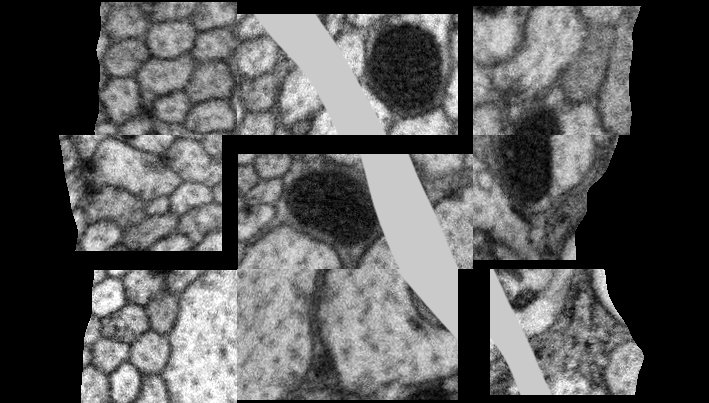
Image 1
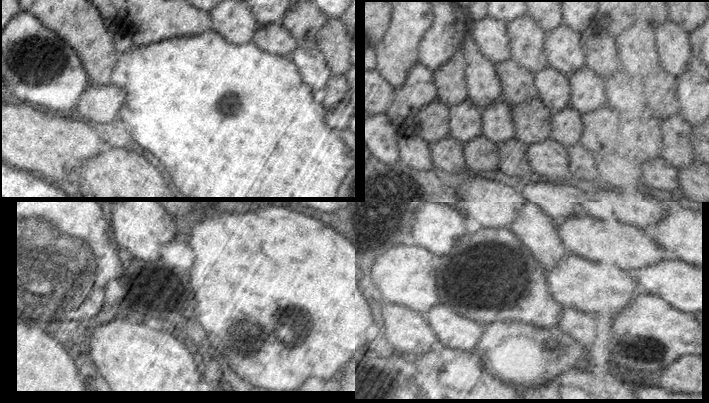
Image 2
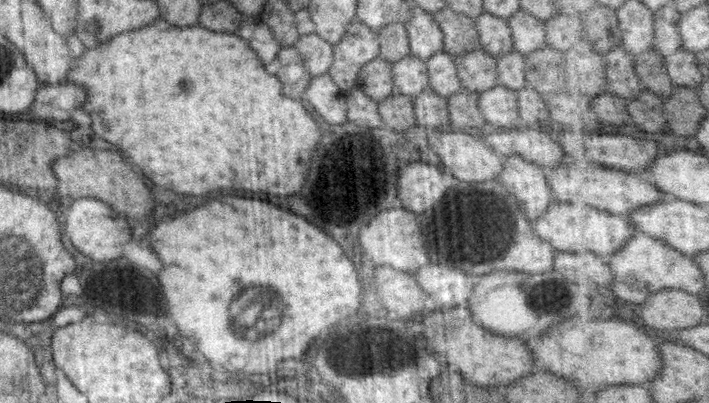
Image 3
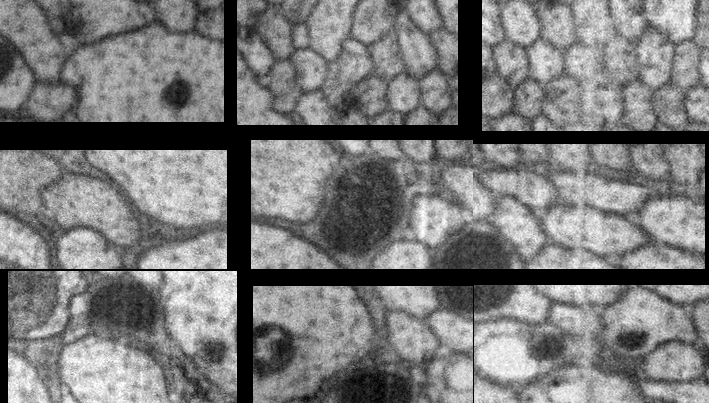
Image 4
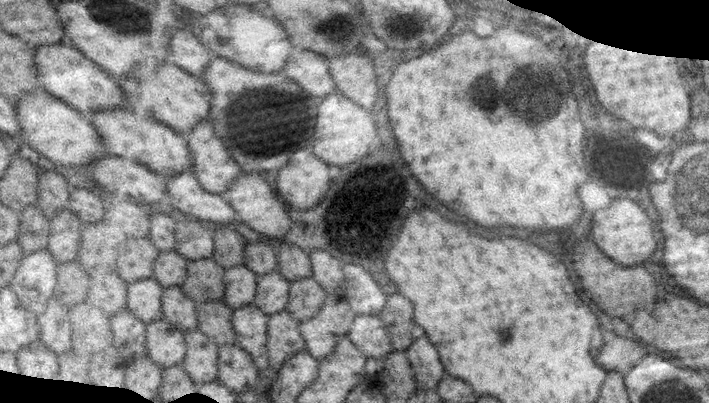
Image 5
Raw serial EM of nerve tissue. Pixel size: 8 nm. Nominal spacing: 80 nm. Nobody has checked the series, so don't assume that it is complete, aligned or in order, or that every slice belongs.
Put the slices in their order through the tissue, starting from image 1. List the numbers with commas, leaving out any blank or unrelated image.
1, 3, 4, 2, 5

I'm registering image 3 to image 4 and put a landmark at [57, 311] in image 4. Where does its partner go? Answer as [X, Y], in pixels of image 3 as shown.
[49, 294]

